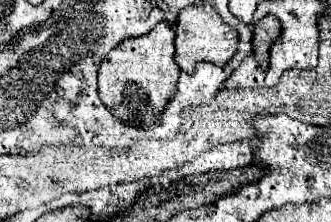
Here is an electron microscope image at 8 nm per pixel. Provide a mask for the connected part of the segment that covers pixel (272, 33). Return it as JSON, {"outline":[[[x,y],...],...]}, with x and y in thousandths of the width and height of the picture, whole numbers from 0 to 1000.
{"outline":[[[801,72],[789,81],[770,126],[764,126],[764,243],[770,270],[782,279],[782,297],[807,297],[813,270],[813,216],[825,198],[825,180],[843,162],[849,108],[831,72]]]}

